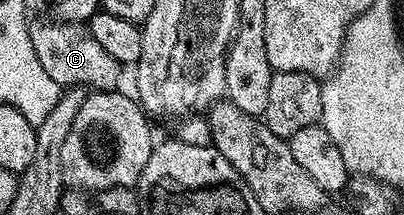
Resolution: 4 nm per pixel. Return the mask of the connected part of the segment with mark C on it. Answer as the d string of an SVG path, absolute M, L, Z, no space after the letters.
M47 20L47 22L38 22L36 24L34 22L29 29L32 48L36 50L37 59L40 60L41 66L52 76L52 79L56 80L56 84L61 88L80 86L89 88L94 92L110 92L117 87L114 85L117 84L118 77L124 73L123 67L116 60L112 60L112 56L108 56L108 52L104 52L102 45L92 37L92 32L85 25L77 26L67 22Z

